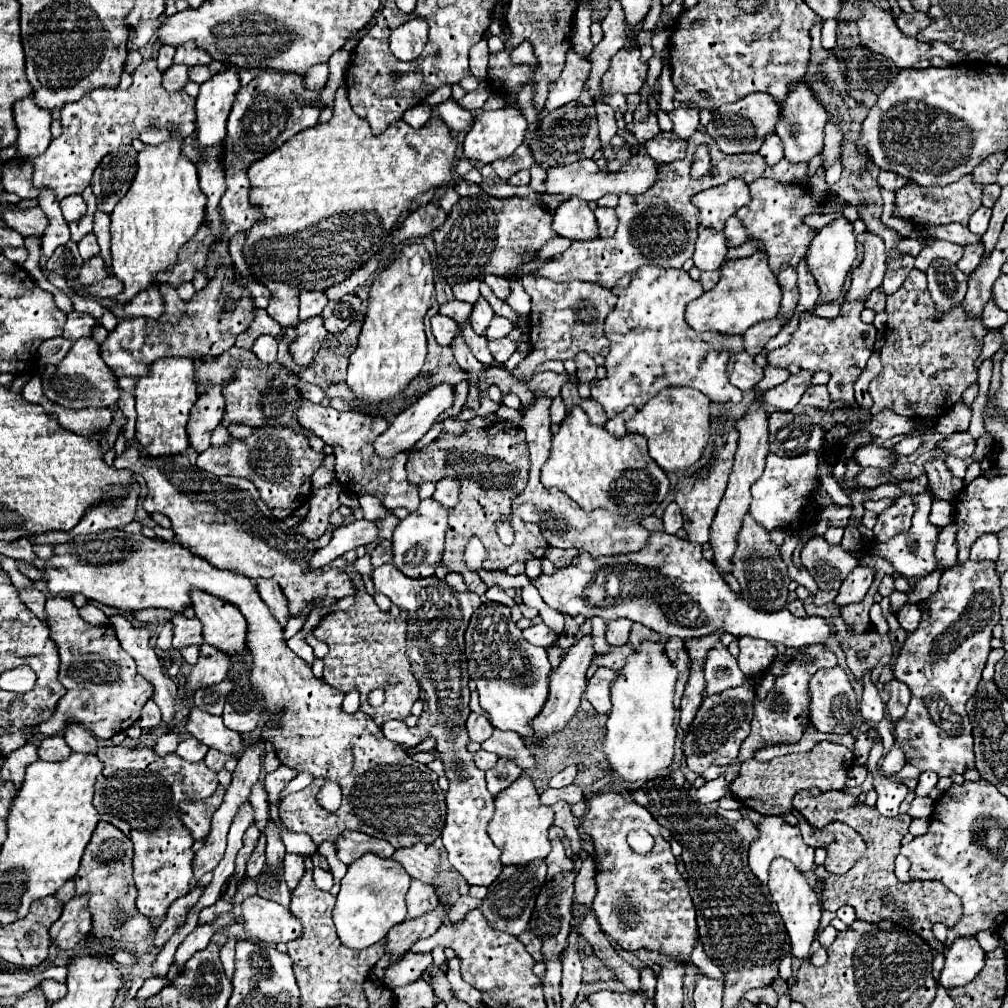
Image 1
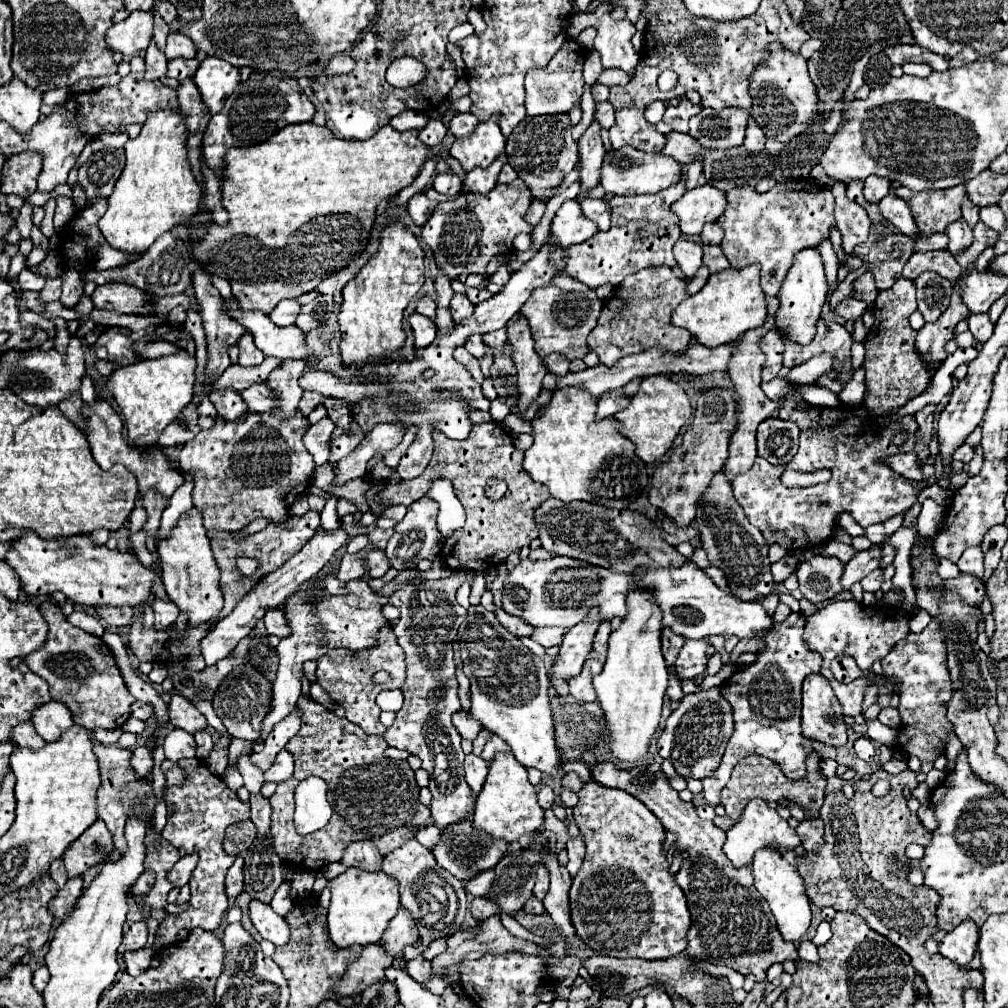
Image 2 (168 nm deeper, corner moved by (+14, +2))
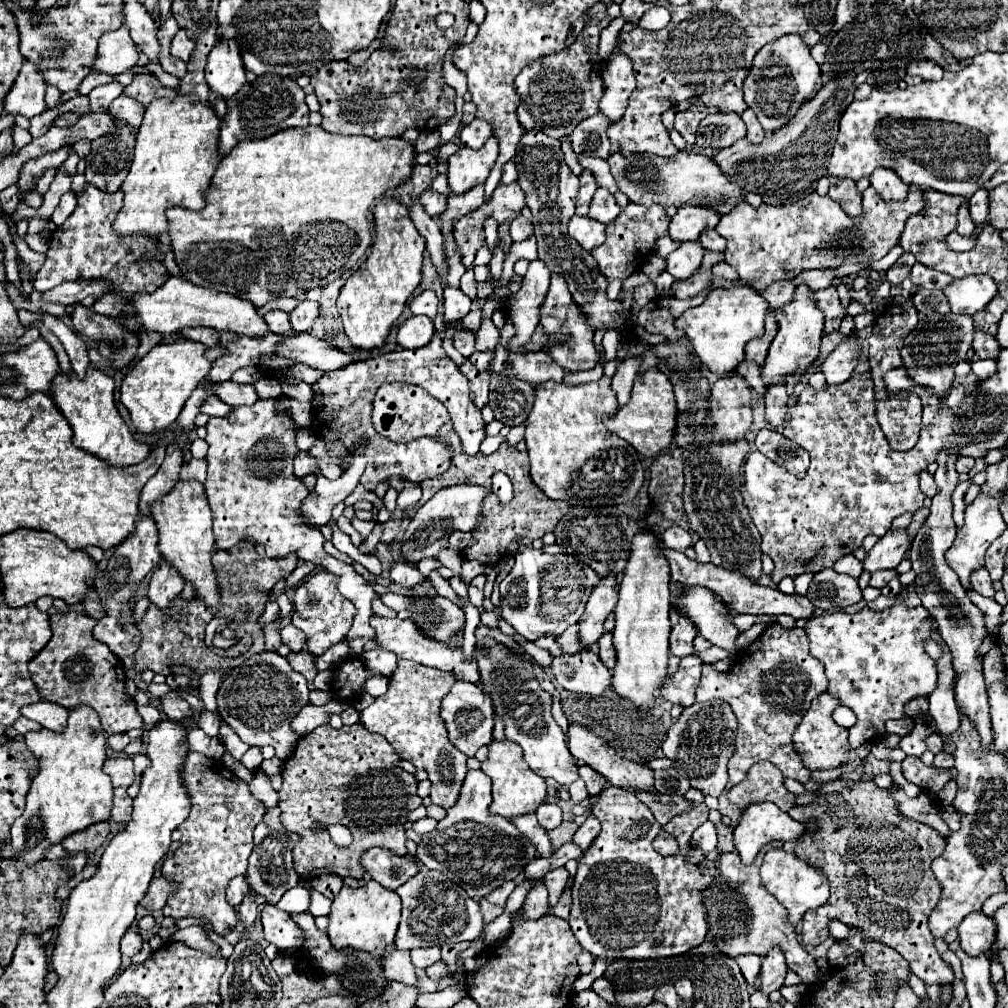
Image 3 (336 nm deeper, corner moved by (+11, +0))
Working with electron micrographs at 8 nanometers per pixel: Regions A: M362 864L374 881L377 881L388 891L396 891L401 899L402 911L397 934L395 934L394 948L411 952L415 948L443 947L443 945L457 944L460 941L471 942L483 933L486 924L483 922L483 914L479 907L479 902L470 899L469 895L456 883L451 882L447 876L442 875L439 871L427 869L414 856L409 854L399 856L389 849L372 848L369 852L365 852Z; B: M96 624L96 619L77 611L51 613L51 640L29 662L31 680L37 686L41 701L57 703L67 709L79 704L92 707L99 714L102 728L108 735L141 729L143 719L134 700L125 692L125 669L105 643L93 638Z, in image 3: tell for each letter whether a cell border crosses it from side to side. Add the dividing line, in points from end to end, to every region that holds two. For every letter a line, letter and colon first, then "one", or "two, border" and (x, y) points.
A: two, border (403, 856), (412, 859), (419, 869), (396, 890)
B: one

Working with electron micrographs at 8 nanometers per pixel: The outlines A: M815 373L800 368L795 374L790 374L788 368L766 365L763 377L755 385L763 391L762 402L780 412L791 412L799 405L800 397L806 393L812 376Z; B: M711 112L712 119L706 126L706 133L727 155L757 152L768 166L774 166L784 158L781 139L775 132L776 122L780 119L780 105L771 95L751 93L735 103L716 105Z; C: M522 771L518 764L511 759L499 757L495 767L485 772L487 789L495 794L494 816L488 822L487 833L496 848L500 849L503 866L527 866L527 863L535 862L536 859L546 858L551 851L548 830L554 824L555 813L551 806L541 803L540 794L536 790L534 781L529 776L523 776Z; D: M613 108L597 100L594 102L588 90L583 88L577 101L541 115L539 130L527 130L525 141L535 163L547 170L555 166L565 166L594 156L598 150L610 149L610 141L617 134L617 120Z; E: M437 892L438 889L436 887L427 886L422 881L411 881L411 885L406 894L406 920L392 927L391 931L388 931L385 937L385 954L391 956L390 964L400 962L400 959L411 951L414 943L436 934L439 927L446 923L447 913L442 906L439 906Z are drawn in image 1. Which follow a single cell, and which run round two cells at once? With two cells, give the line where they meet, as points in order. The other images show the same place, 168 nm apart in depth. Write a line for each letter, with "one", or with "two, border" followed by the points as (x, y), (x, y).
A: two, border (790, 374), (786, 380), (763, 392)
B: two, border (774, 132), (772, 131), (761, 142), (759, 149), (756, 151)
C: two, border (521, 775), (508, 785), (495, 794)
D: two, border (595, 102), (595, 119), (601, 148)
E: two, border (438, 906), (420, 916), (406, 920)

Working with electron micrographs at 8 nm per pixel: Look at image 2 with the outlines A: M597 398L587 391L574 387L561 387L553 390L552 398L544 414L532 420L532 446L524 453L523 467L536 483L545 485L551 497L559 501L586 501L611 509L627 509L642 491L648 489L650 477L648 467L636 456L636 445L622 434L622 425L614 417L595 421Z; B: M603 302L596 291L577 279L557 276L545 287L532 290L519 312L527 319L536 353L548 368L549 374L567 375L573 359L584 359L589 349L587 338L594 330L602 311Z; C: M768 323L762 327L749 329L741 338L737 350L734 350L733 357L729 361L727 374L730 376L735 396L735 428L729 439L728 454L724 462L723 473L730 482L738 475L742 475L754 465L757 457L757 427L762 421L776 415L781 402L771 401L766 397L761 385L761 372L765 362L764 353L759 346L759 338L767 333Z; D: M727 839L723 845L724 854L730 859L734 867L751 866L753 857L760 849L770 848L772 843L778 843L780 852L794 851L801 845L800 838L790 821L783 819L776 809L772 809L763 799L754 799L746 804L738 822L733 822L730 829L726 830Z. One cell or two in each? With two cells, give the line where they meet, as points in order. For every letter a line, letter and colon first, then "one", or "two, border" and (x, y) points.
A: one
B: two, border (542, 358), (552, 352), (561, 352), (570, 362)
C: one
D: one

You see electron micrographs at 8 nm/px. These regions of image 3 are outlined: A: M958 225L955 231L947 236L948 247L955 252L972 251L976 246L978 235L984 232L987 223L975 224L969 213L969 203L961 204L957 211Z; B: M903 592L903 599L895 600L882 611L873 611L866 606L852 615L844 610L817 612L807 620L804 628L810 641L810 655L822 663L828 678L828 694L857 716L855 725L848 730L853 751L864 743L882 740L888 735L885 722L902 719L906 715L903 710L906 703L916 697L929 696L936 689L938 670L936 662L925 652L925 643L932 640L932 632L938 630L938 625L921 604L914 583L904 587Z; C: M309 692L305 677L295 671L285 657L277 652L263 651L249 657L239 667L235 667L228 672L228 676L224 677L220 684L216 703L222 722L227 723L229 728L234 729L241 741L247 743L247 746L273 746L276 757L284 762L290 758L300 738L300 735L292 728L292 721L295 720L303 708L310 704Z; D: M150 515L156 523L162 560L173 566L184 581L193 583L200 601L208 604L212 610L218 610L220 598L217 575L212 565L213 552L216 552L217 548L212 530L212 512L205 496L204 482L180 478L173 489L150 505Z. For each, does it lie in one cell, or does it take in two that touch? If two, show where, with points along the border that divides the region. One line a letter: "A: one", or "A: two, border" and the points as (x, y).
A: two, border (976, 224), (972, 232), (967, 235), (954, 231)
B: one
C: one
D: one

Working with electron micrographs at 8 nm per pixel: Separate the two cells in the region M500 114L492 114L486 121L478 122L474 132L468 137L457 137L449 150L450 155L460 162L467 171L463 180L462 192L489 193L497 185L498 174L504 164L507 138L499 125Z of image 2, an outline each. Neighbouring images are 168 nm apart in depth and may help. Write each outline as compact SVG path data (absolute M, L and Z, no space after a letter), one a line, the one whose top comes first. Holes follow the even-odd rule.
M492 114L486 121L478 122L468 137L457 137L449 150L450 155L466 170L486 168L505 154L507 138L499 125L500 114Z
M499 157L486 168L478 167L467 171L463 180L462 192L489 193L497 185L497 177L504 161L504 157Z

